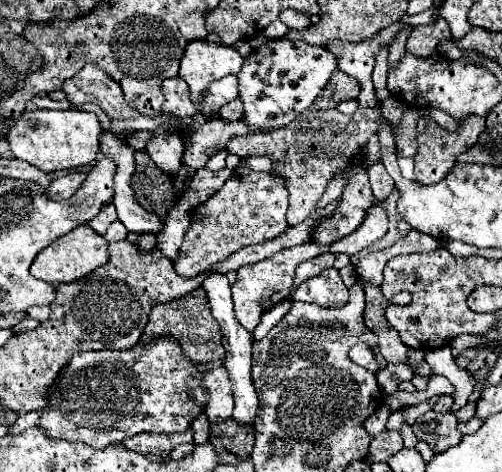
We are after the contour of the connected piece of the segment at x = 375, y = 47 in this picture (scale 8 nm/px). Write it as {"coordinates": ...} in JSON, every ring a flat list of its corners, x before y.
{"coordinates":[[392,23,384,31,378,31,372,39,360,41,360,43,348,43,348,41,328,41,326,49,340,55,338,69,350,77,354,77,360,83,360,95,357,98,359,107,374,107,376,104,375,88,372,83,372,67,376,63,376,55,382,45,390,45,390,41,396,37,396,33,402,29,402,23]]}

